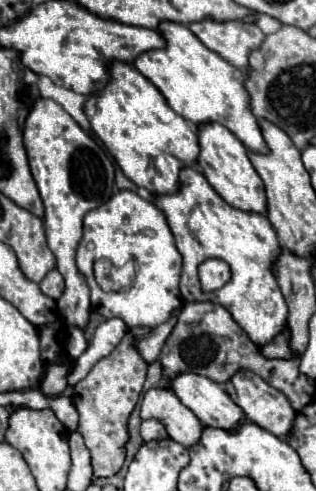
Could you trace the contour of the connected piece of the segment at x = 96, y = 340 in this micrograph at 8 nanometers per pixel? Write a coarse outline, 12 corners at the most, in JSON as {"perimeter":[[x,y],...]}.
{"perimeter":[[121,318],[101,322],[89,348],[73,362],[67,384],[75,386],[127,332]]}

